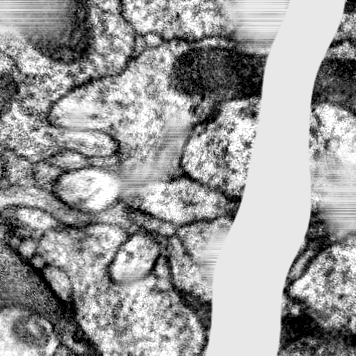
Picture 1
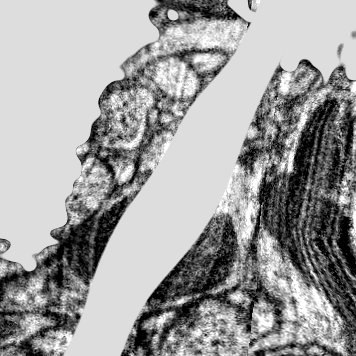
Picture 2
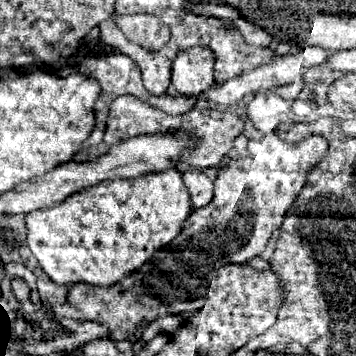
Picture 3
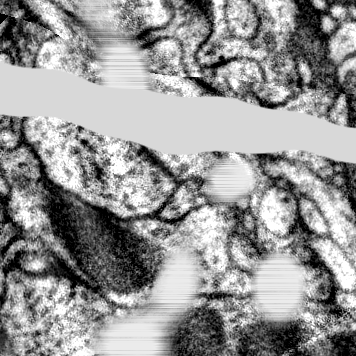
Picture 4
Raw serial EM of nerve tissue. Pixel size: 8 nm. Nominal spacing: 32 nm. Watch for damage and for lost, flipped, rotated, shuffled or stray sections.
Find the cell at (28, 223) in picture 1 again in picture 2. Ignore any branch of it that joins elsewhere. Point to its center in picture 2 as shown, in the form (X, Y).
(208, 63)

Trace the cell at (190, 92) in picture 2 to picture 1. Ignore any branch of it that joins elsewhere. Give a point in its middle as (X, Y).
(92, 187)

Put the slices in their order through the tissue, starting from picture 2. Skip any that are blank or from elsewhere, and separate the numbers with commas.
2, 3, 4, 1

